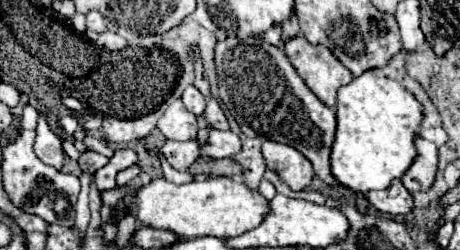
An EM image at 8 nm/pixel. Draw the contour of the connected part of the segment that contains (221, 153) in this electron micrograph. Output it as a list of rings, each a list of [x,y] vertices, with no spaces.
[[[211,129],[207,145],[203,147],[203,153],[213,159],[225,159],[239,153],[239,149],[241,149],[241,139],[233,131]]]

